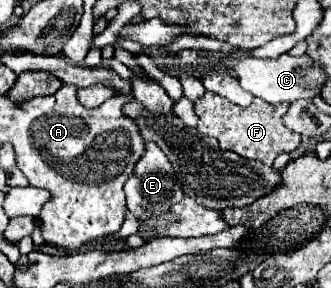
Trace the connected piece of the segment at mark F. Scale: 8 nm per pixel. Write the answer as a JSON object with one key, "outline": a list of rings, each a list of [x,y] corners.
{"outline":[[[210,91],[194,101],[194,113],[198,115],[198,133],[218,139],[220,147],[226,151],[234,151],[246,159],[258,159],[264,165],[272,165],[280,153],[292,153],[302,143],[302,135],[290,131],[284,125],[282,117],[286,115],[286,111],[288,103],[270,105],[256,97],[250,107],[240,107]]]}

